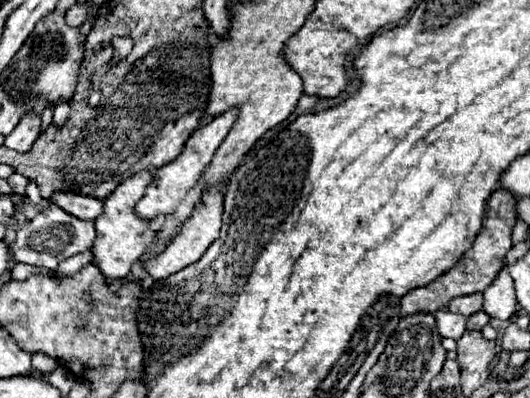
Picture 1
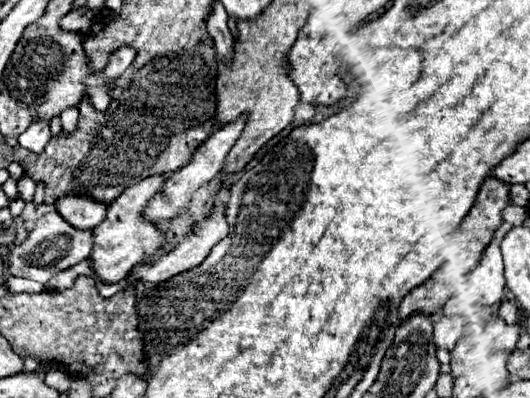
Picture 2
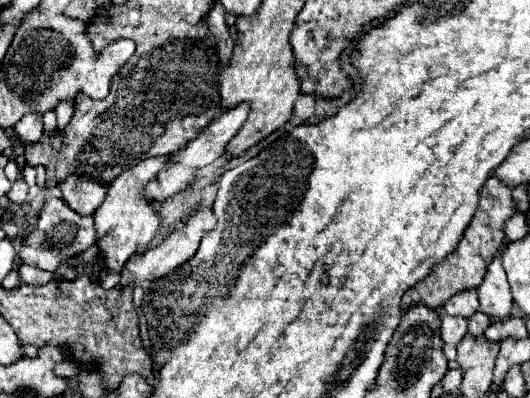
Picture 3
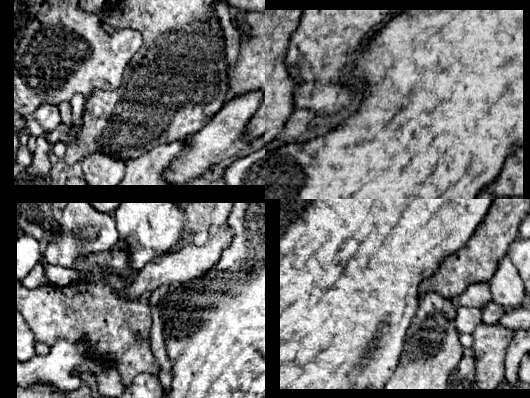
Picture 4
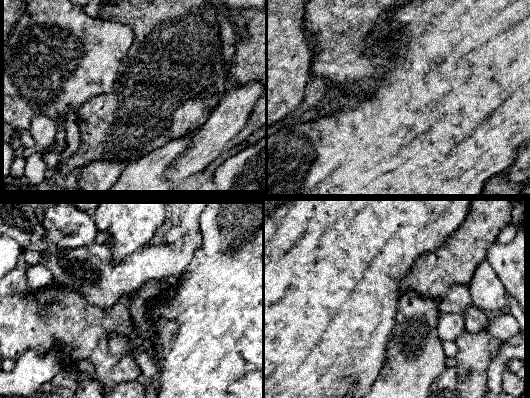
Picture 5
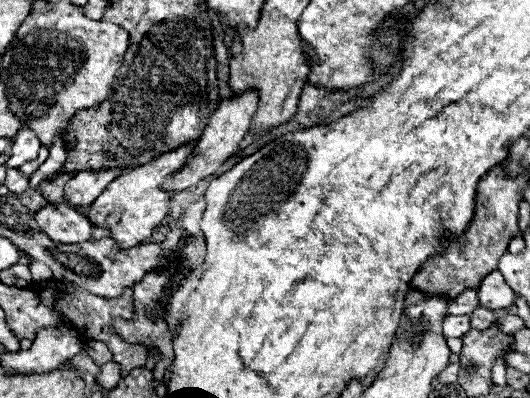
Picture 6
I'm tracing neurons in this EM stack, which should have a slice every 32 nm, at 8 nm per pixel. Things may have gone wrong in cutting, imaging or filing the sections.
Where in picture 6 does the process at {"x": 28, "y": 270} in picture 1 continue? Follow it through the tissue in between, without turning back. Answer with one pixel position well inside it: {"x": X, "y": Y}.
{"x": 39, "y": 271}

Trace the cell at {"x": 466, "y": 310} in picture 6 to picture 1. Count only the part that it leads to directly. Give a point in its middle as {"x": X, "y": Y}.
{"x": 467, "y": 305}

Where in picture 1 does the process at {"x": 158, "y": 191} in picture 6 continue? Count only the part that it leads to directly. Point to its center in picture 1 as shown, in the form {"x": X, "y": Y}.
{"x": 123, "y": 233}

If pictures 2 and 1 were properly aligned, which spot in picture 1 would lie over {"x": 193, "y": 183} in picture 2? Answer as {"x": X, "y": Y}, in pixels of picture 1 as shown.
{"x": 185, "y": 175}

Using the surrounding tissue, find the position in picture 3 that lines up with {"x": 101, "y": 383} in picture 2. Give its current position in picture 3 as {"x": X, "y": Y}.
{"x": 105, "y": 379}

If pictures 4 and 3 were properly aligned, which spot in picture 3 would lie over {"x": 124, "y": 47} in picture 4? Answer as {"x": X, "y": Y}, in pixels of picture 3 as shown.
{"x": 116, "y": 54}

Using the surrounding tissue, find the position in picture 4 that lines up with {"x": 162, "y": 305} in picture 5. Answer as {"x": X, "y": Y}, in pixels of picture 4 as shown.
{"x": 183, "y": 304}

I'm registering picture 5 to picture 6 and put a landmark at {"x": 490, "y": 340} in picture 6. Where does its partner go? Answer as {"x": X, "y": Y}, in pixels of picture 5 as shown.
{"x": 486, "y": 345}

